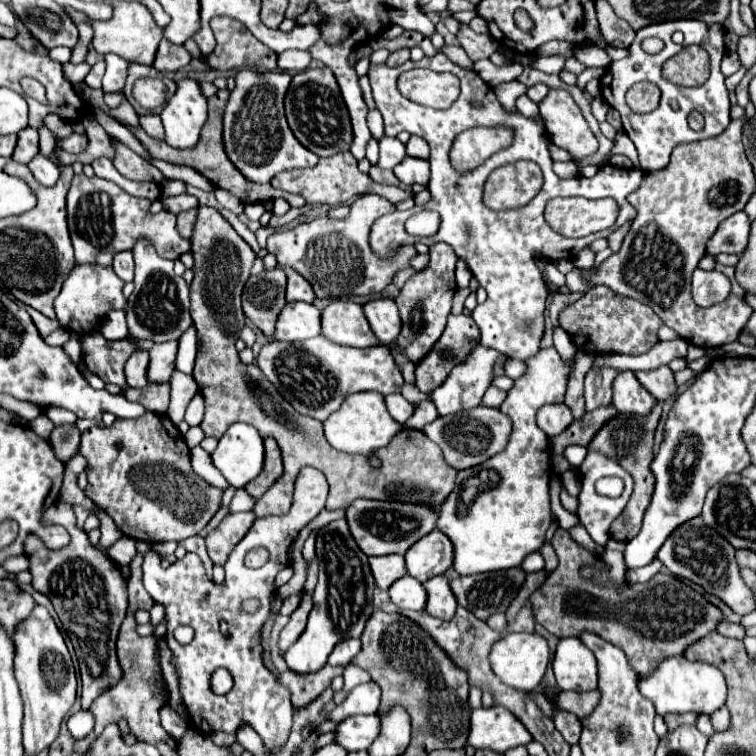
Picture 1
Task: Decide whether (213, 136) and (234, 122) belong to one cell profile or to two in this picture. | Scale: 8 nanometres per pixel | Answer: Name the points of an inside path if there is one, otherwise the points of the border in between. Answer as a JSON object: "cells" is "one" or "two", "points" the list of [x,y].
{"cells":"two","points":[[230,92],[230,97],[223,113],[224,148],[232,164],[235,164],[235,167],[238,169],[238,172],[243,173],[248,179]]}

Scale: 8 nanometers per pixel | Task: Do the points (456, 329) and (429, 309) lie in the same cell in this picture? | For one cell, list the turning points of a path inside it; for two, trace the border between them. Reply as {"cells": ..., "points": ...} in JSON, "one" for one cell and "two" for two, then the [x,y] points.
{"cells":"two","points":[[416,366],[429,354],[433,345],[441,338],[450,314]]}

